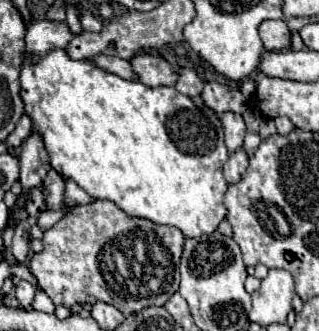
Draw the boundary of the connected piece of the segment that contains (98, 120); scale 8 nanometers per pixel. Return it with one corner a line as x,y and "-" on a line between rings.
64,48
44,56
24,54
20,64
20,98
32,120
32,132
42,136
50,166
74,180
92,198
110,200
128,216
148,218
182,230
186,238
212,234
226,218
222,202
228,188
222,166
228,160
220,118
208,106
198,108
176,88
150,88
138,80
124,80
94,66
90,60
72,60

